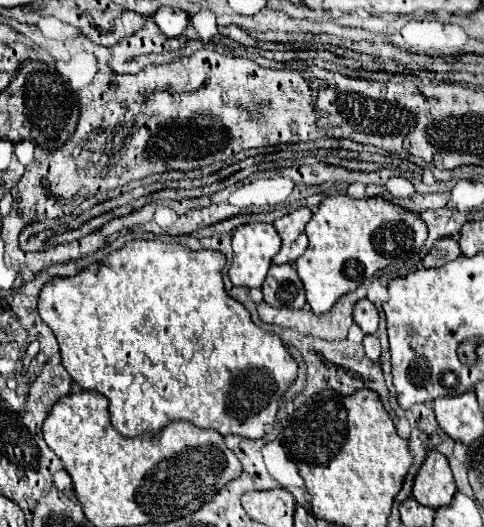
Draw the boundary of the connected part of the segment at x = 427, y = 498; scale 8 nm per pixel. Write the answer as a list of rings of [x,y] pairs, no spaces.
[[[428,452],[424,464],[414,476],[412,496],[426,506],[440,508],[448,506],[452,496],[456,492],[452,470],[448,466],[448,460],[440,452]]]

